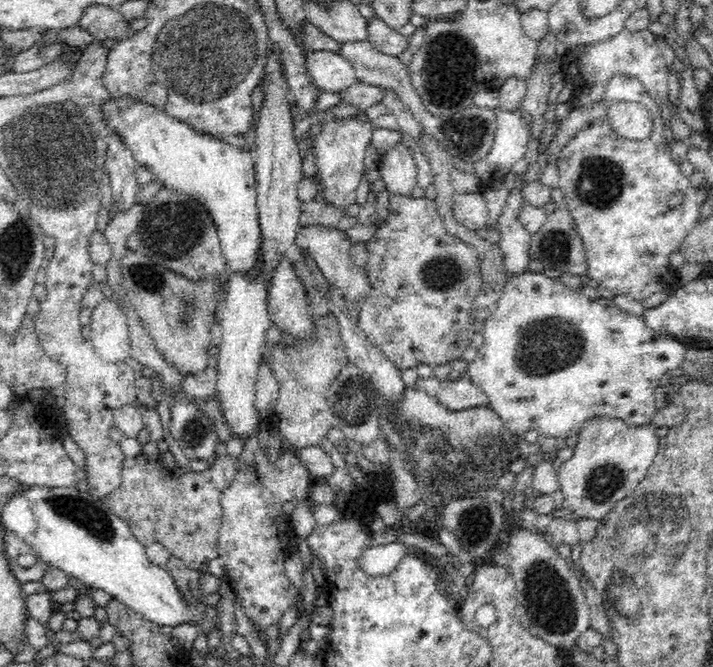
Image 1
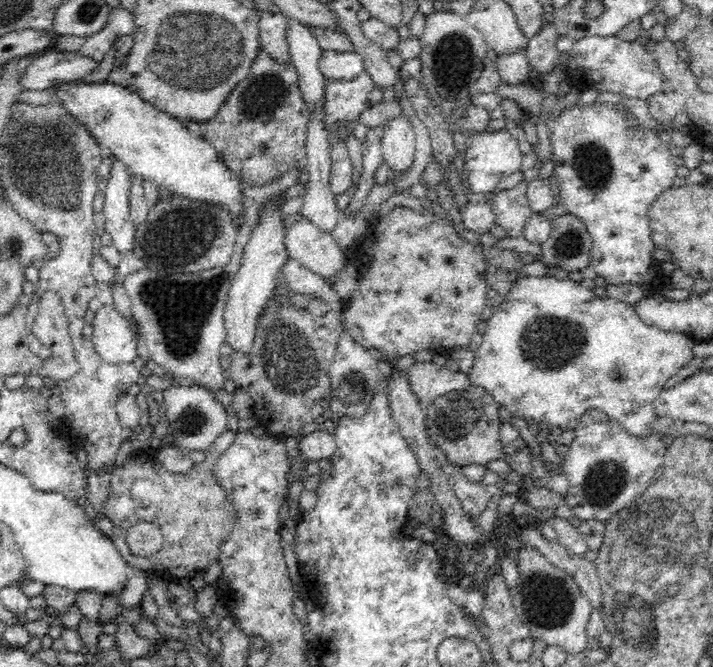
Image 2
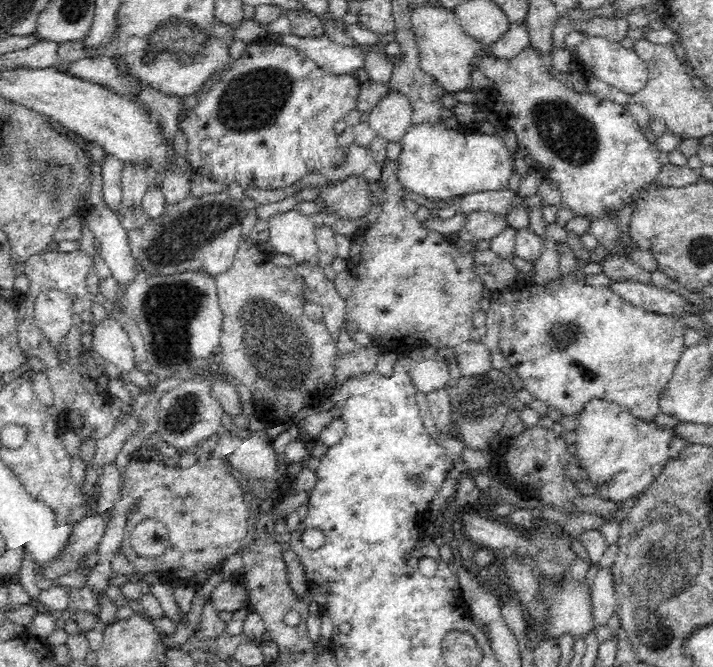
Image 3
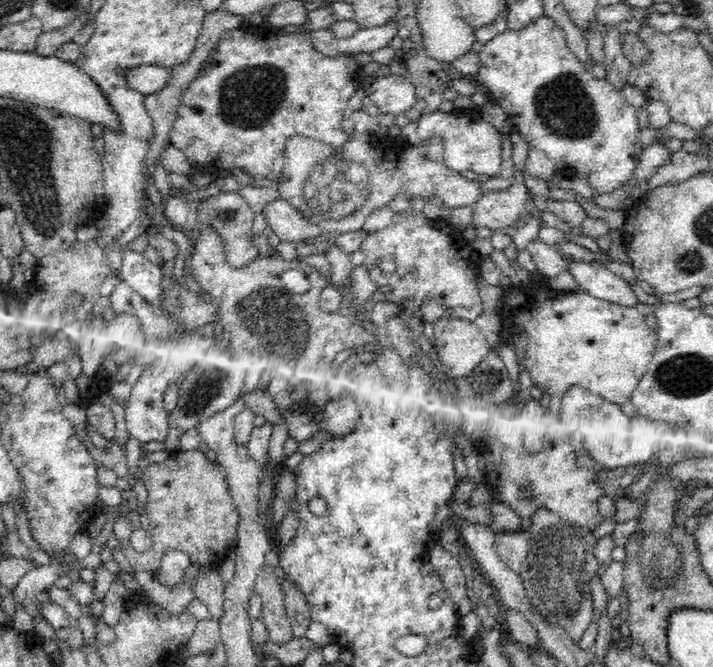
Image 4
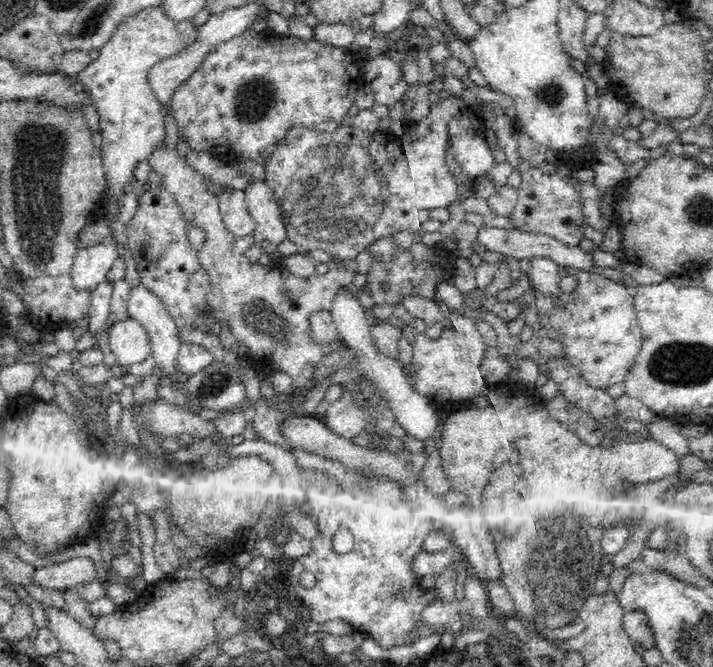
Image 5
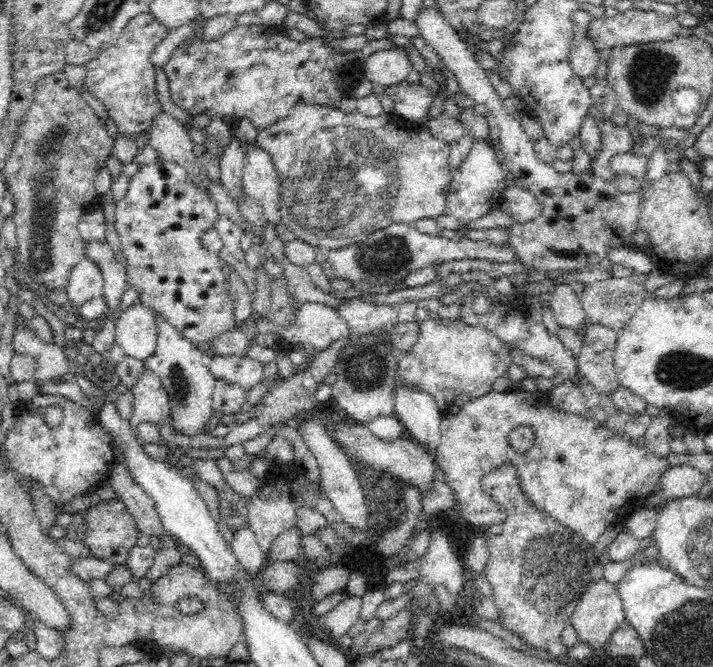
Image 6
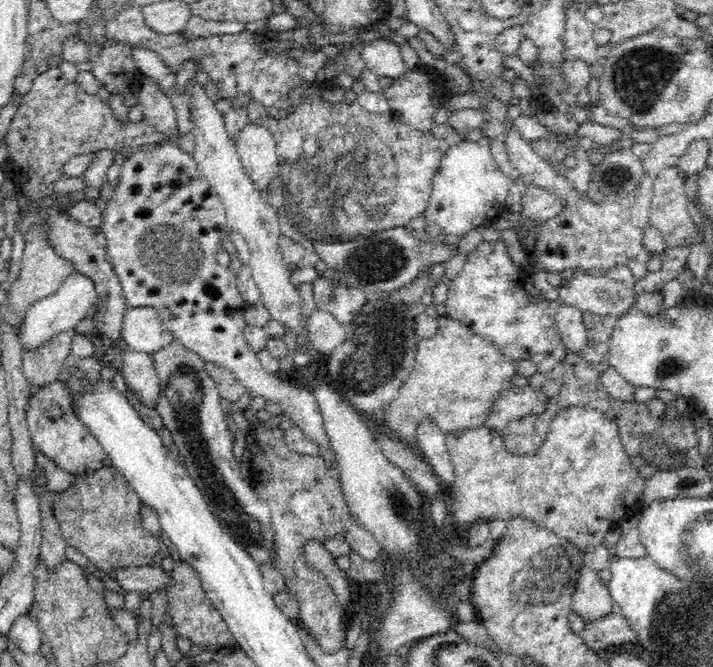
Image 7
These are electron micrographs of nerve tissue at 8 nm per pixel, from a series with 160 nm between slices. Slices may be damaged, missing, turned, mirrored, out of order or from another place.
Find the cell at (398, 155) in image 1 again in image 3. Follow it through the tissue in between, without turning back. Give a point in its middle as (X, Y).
(392, 119)

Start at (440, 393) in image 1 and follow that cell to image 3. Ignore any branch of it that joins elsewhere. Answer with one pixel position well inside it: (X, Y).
(429, 374)

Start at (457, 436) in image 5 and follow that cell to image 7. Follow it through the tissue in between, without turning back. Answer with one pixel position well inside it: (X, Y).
(581, 484)

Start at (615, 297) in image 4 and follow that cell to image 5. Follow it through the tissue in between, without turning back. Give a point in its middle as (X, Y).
(514, 245)

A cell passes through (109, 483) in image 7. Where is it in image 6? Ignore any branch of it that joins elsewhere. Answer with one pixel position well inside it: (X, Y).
(112, 531)

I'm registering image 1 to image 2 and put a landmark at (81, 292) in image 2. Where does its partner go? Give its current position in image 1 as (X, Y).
(85, 288)

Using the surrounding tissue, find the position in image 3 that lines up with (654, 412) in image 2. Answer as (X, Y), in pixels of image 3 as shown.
(662, 408)

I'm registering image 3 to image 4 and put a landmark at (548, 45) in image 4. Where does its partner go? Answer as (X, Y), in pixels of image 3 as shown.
(540, 55)

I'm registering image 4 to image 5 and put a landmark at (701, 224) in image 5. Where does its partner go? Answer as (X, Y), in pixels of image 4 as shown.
(709, 239)

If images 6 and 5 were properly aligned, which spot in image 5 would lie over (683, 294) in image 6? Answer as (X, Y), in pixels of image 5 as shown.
(673, 285)

